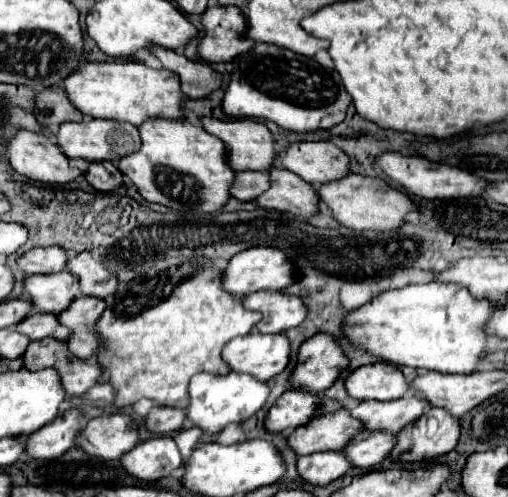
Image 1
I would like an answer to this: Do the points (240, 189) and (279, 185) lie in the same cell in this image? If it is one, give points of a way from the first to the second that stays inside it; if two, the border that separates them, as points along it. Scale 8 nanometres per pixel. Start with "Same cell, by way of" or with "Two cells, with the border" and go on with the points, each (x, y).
Two cells, with the border (255, 202), (262, 194), (264, 194), (264, 192), (267, 192), (268, 188), (270, 187), (269, 174), (267, 173), (267, 171)

